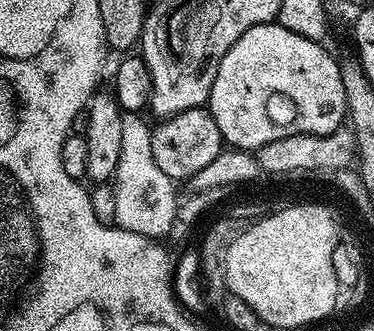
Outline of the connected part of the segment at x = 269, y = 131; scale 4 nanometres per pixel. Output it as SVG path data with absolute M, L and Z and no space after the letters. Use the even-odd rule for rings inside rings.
M275 21L254 25L230 45L226 57L218 65L212 92L206 107L218 125L220 135L229 148L255 152L270 141L291 135L329 135L346 119L348 106L342 89L341 64L324 48L323 42L298 37Z

